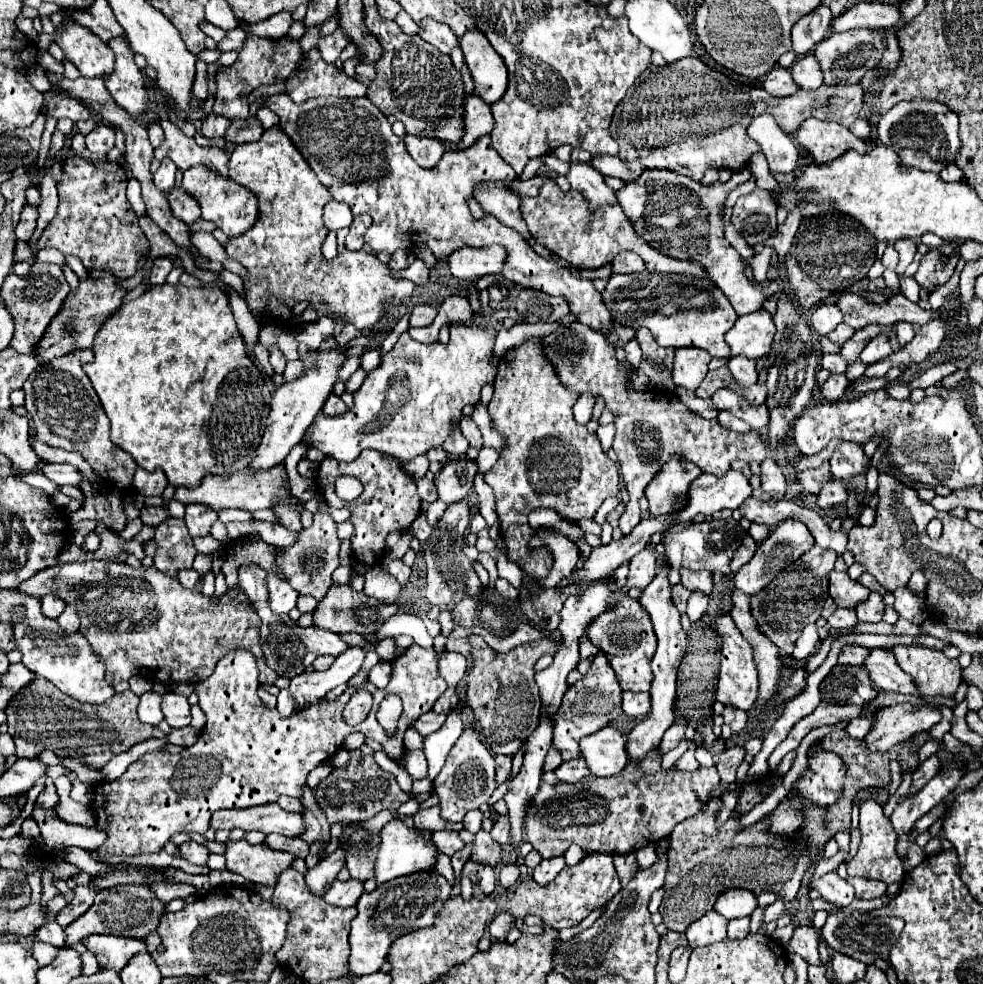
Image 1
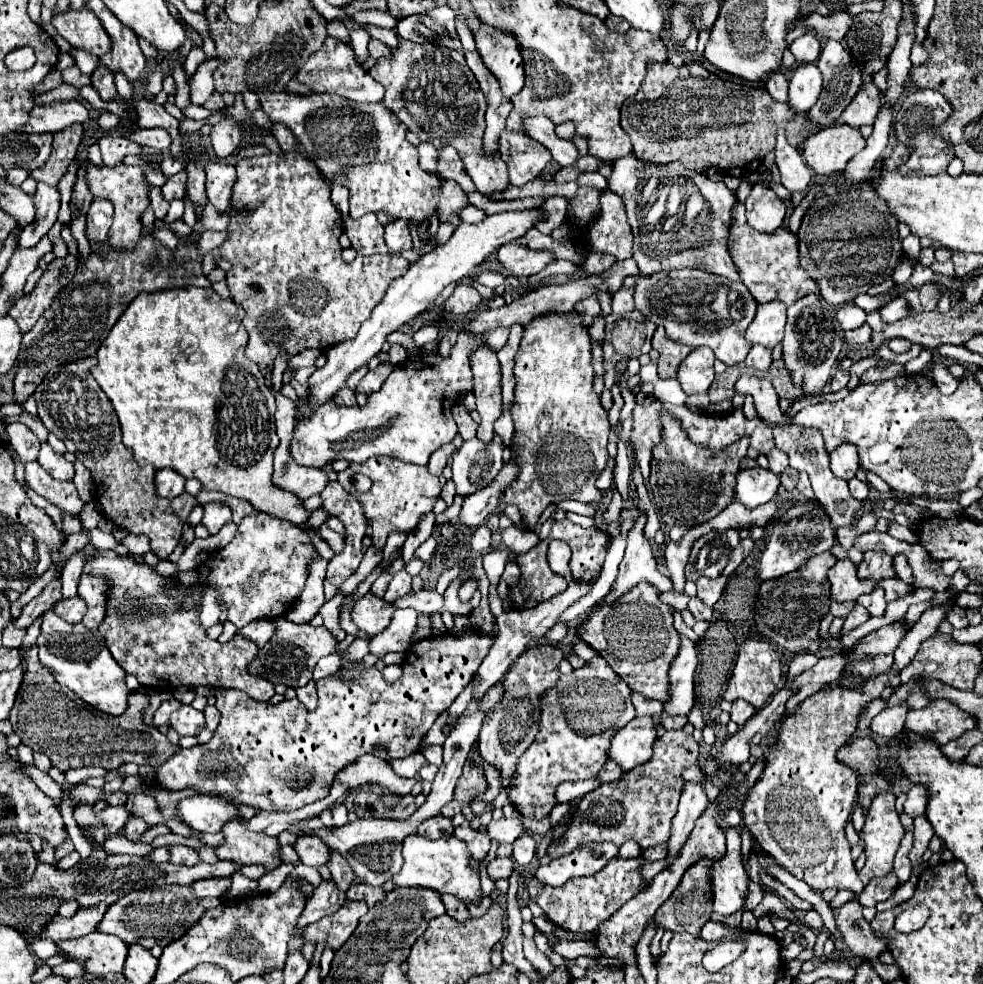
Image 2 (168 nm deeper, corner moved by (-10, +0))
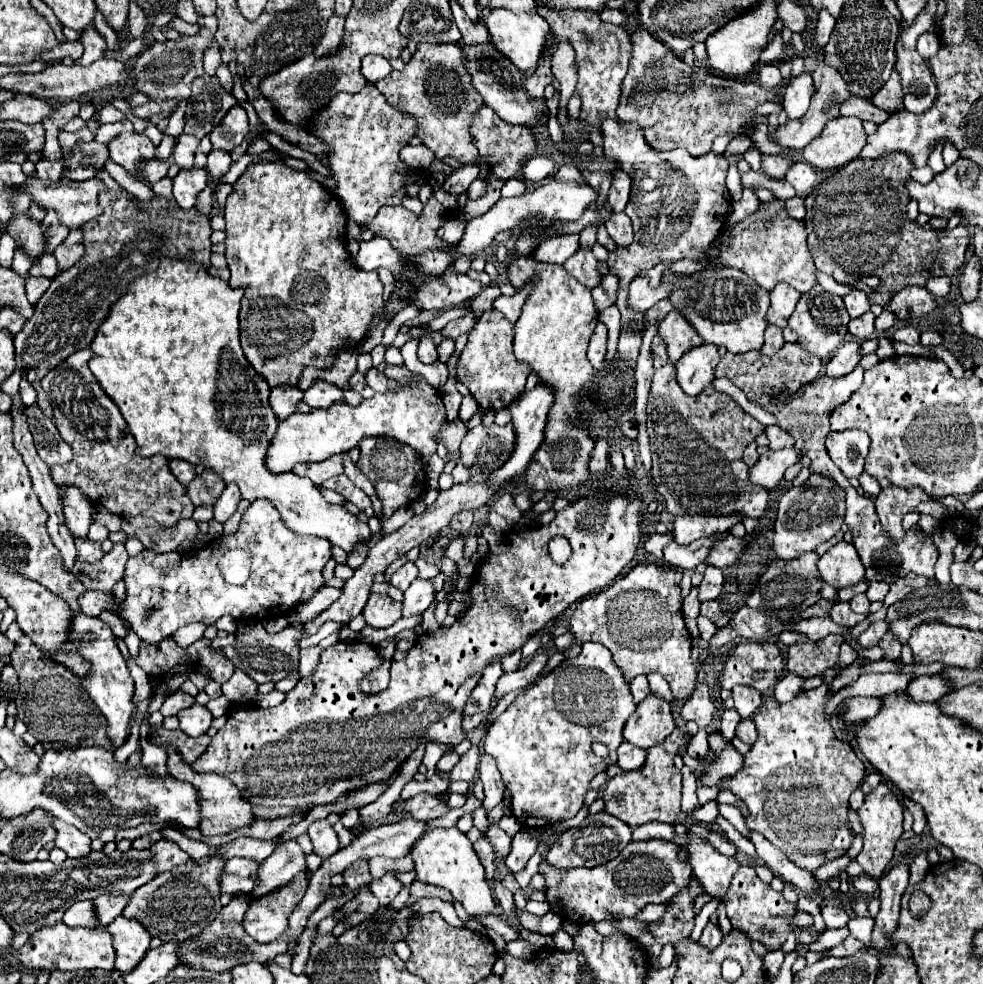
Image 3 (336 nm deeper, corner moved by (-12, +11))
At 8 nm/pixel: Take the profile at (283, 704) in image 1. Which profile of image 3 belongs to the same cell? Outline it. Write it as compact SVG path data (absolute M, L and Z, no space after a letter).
M338 633L326 637L324 641L320 641L320 645L316 647L308 647L308 649L302 649L300 651L300 667L298 667L298 673L300 677L306 677L308 673L312 673L312 669L316 667L316 661L320 657L320 651L324 651L328 645L334 645L338 641Z

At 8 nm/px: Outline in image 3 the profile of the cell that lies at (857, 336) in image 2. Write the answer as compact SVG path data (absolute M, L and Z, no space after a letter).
M868 311L862 317L856 317L856 319L850 321L850 335L854 339L860 339L860 341L870 339L874 335L874 331L876 329L874 329L874 313L872 311Z

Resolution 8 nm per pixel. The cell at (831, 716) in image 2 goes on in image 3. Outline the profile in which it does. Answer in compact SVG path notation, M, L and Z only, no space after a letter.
M820 685L814 691L798 693L788 703L766 699L752 717L758 731L756 743L748 753L744 753L742 769L720 787L720 791L732 791L748 807L748 815L744 817L748 829L762 833L778 849L784 849L788 859L808 871L814 871L826 861L844 855L850 847L854 835L848 823L848 797L860 787L866 775L864 763L856 757L848 743L836 739L830 721L824 719L824 707L828 701L826 693L828 685Z

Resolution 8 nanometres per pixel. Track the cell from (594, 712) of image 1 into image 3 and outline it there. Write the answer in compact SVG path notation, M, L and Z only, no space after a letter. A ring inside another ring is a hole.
M582 643L582 651L574 659L564 659L548 675L540 677L528 691L518 695L514 703L490 725L484 737L484 753L494 757L504 785L512 793L512 815L524 827L548 827L562 819L574 817L584 805L590 781L606 771L606 767L618 763L618 747L624 741L622 729L628 717L636 711L630 687L624 681L620 669L612 661L610 651L600 643ZM604 743L610 749L608 759L594 755L592 745Z

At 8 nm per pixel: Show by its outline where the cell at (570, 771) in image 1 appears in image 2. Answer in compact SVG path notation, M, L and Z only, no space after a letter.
M608 758L606 764L602 766L602 770L598 772L600 782L614 782L614 780L618 780L620 776L622 776L622 770L620 770L618 764L614 764L610 758Z

